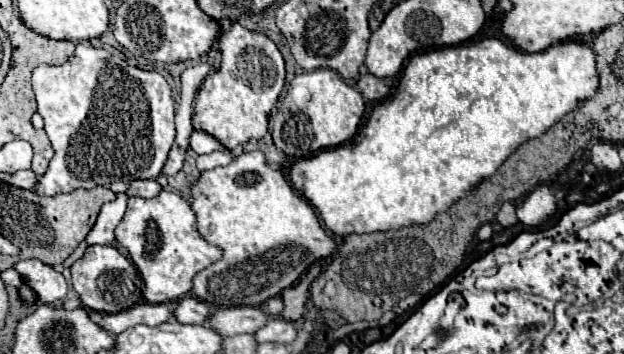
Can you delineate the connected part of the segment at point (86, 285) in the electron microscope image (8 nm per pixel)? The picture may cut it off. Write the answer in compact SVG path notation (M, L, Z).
M90 246L86 254L76 260L70 268L72 272L72 286L80 294L84 306L92 308L94 312L116 314L130 306L134 306L142 296L142 278L136 272L136 266L128 262L114 246Z

